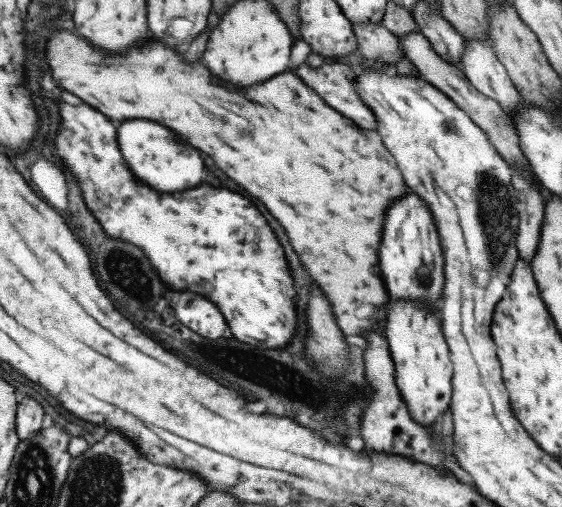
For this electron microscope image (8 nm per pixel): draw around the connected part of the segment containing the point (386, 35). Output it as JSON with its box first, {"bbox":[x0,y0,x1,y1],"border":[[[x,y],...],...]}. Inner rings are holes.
{"bbox":[353,23,406,64],"border":[[[379,23],[353,24],[353,31],[361,56],[369,63],[396,64],[400,60],[400,56],[406,56],[399,39]]]}

